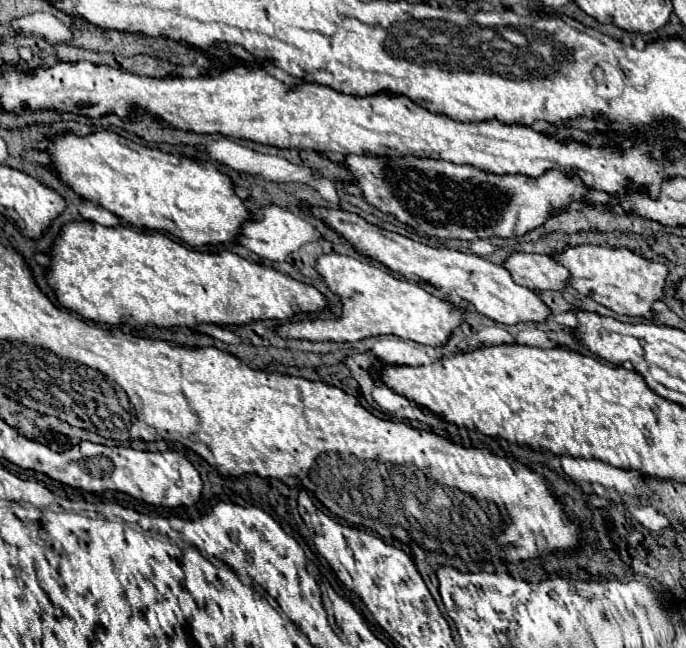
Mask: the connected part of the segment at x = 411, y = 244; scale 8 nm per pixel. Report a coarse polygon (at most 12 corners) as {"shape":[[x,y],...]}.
{"shape":[[312,209],[362,255],[502,325],[550,307],[474,253],[434,249],[362,217]]}

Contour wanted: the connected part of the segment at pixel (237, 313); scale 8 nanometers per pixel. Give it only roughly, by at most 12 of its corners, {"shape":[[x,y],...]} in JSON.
{"shape":[[62,227],[48,283],[102,325],[330,311],[312,285],[164,233]]}

